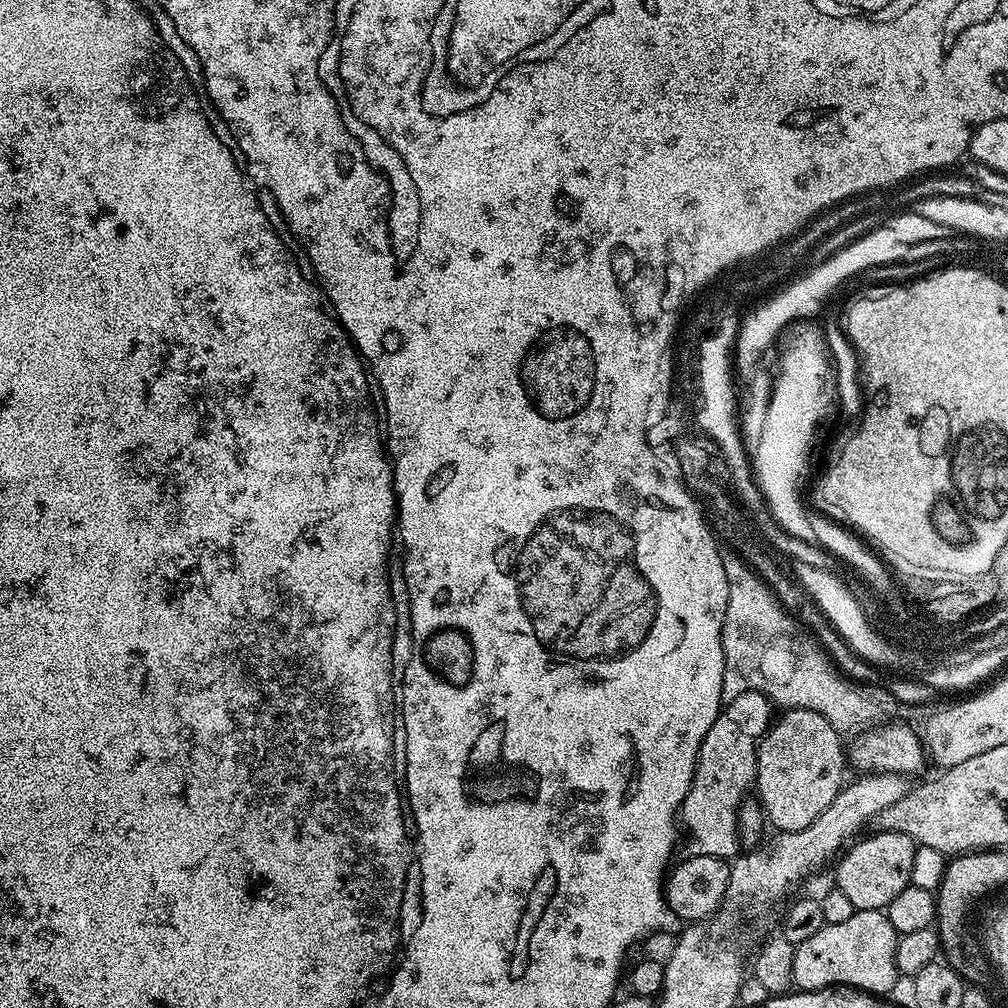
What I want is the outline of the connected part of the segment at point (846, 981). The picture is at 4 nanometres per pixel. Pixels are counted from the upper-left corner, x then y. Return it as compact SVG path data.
M881 909L857 910L847 922L825 924L818 934L806 938L806 942L796 945L794 954L794 974L792 983L801 992L822 992L833 986L847 986L869 994L884 994L898 981L896 971L896 941L898 933L890 926L887 915Z

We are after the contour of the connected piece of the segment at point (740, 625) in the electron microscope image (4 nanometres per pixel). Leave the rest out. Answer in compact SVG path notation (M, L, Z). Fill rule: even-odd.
M728 550L722 555L722 566L726 574L728 601L724 611L722 626L722 650L724 651L724 673L722 674L722 694L724 700L738 698L743 692L760 692L768 697L773 705L781 709L805 708L814 710L834 726L841 734L859 734L869 727L876 716L876 708L847 679L838 675L837 669L815 639L781 604L780 599L772 592L772 587L760 577L751 566L744 562L735 551Z

